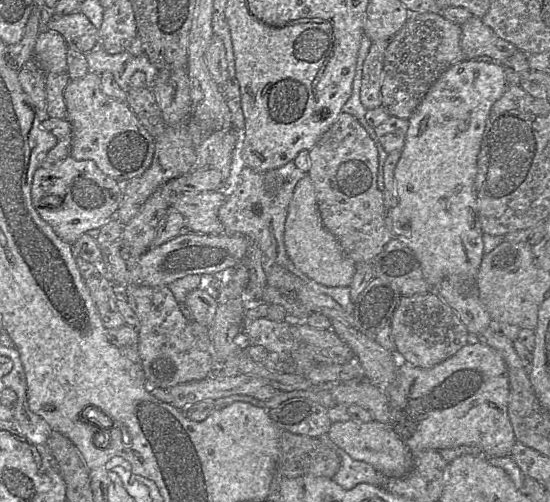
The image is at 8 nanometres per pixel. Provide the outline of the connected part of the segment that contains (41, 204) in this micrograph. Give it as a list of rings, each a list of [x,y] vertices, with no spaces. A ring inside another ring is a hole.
[[[67,156],[67,157],[66,157],[65,159],[63,159],[62,161],[57,162],[57,163],[55,163],[55,164],[52,164],[52,165],[49,166],[49,167],[46,167],[46,166],[41,165],[40,167],[37,168],[37,170],[35,171],[35,173],[34,173],[34,175],[33,175],[33,181],[32,181],[32,186],[31,186],[31,198],[32,198],[32,203],[33,203],[34,207],[36,208],[36,211],[37,211],[37,213],[40,215],[40,217],[41,217],[45,222],[47,222],[47,223],[53,228],[54,232],[55,232],[63,241],[68,242],[69,244],[73,244],[73,243],[75,243],[82,235],[86,234],[86,232],[87,232],[88,230],[91,230],[91,229],[100,229],[100,228],[112,217],[112,215],[117,211],[117,209],[118,209],[118,207],[119,207],[119,205],[120,205],[120,203],[121,203],[122,193],[121,193],[121,190],[120,190],[120,188],[119,188],[118,182],[117,182],[116,180],[114,180],[113,178],[111,178],[111,177],[107,176],[106,174],[104,174],[104,173],[97,167],[97,165],[95,164],[94,161],[92,161],[92,160],[76,160],[76,159],[74,159],[74,158],[71,157],[71,156]],[[50,195],[58,196],[59,198],[62,199],[62,202],[61,202],[61,204],[59,205],[59,207],[55,207],[55,208],[48,207],[48,206],[51,206],[51,204],[48,205],[48,198],[46,198],[46,197],[48,197],[48,196],[50,196]]]

